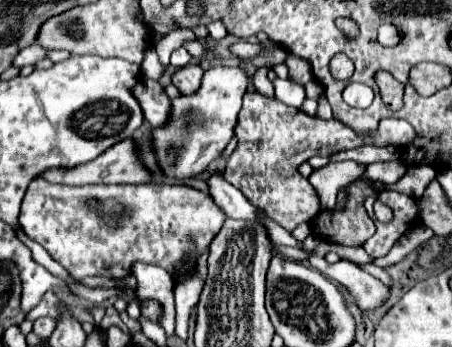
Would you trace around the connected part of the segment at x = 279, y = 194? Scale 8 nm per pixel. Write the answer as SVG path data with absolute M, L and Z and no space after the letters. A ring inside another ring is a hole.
M246 92L244 106L238 114L236 138L238 146L226 162L224 176L236 186L256 208L292 232L298 224L310 222L320 212L320 200L312 184L302 178L298 166L312 156L332 156L340 150L350 150L362 144L372 146L406 146L414 140L414 130L406 120L384 118L372 136L356 136L352 128L338 120L322 120L290 108L278 98L268 98L260 92Z

